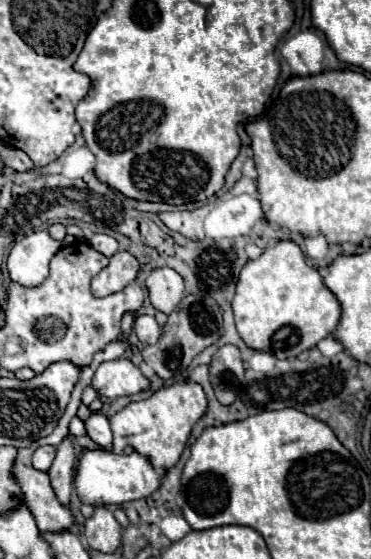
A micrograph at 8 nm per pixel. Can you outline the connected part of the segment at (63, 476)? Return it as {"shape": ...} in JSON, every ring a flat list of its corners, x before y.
{"shape":[[65,437,61,445,57,447,57,457,49,469,51,477,51,487,57,495,57,499,63,505,69,505,69,495,71,495,71,481,75,473,75,463,77,463,77,453,73,447,73,441]]}

